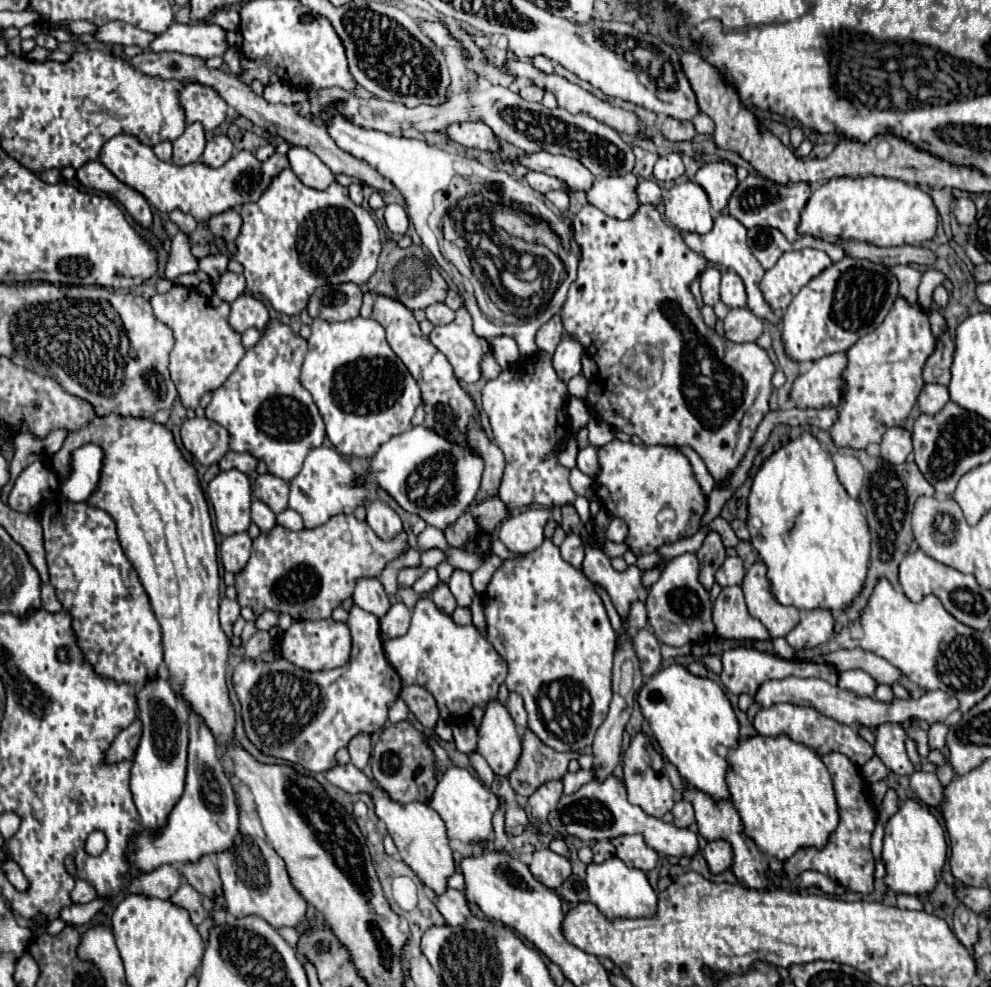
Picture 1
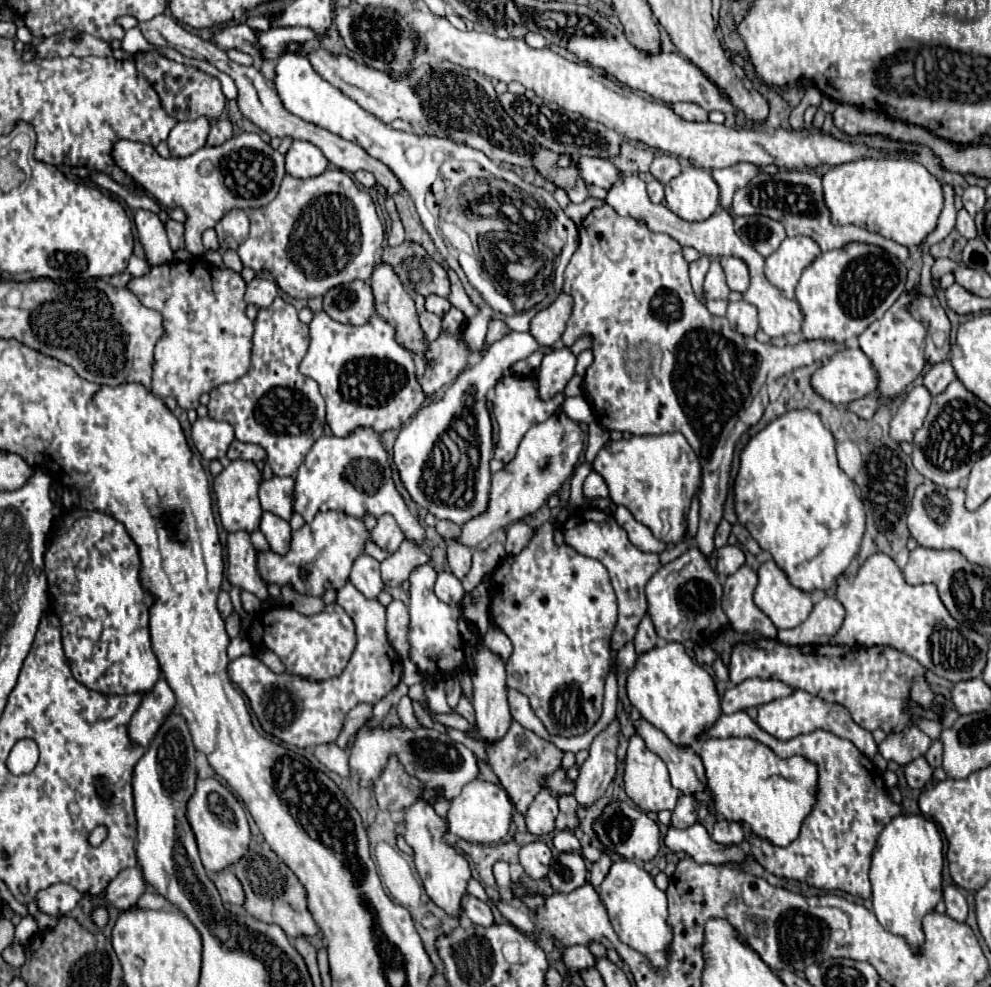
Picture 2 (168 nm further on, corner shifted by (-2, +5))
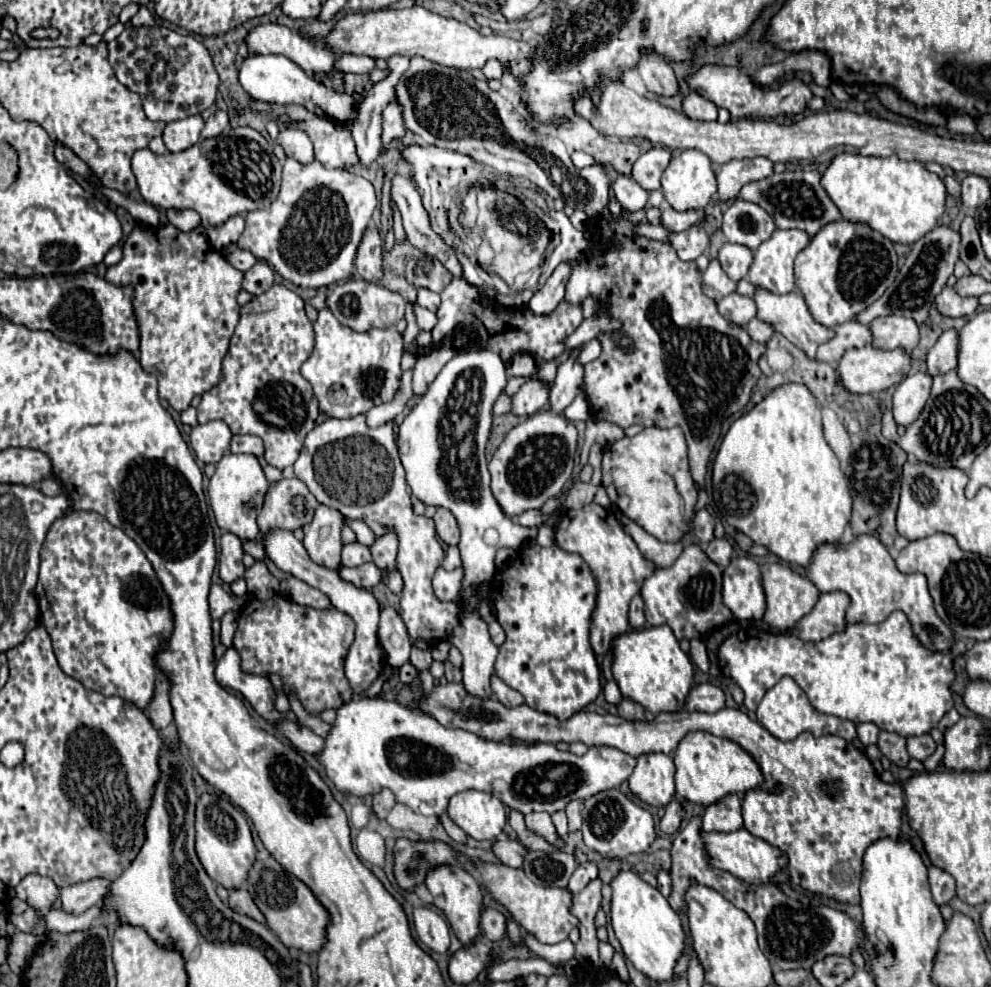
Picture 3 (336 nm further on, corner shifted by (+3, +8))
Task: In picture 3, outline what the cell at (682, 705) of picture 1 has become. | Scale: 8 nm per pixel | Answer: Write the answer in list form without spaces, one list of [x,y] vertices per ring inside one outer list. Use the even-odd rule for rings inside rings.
[[[647,626],[619,634],[611,642],[613,678],[619,680],[621,694],[639,702],[653,714],[677,712],[693,686],[693,664],[679,648],[677,638],[669,626]]]

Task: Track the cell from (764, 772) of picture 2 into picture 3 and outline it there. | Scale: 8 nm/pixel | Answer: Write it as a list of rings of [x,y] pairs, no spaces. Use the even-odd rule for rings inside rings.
[[[689,732],[673,750],[673,760],[677,766],[675,786],[677,794],[701,804],[709,806],[719,798],[733,792],[747,792],[749,788],[757,788],[763,780],[757,762],[735,742],[717,738],[709,732]]]

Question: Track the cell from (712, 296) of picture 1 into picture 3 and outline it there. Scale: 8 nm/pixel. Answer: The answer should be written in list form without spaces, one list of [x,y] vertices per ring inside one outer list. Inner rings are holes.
[[[711,260],[703,274],[703,292],[709,298],[713,298],[715,302],[719,302],[723,296],[735,292],[735,288],[737,288],[737,282],[729,280],[729,276],[721,268],[719,260]]]

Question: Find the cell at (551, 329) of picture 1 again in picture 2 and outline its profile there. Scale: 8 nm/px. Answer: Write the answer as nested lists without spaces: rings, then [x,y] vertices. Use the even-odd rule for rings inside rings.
[[[562,293],[550,307],[536,313],[536,317],[530,323],[530,335],[540,345],[546,345],[546,347],[558,345],[564,333],[566,321],[570,319],[570,311],[572,311],[572,297]]]

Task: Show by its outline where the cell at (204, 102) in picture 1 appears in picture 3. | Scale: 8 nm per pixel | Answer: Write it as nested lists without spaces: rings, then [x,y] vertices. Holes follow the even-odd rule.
[[[127,26],[115,40],[107,44],[109,64],[117,80],[143,100],[149,120],[183,120],[205,112],[217,96],[219,76],[207,48],[193,36],[177,34],[169,28],[137,28]]]

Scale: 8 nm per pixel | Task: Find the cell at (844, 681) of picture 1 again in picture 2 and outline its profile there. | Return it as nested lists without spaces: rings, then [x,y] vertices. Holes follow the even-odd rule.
[[[796,689],[792,695],[788,697],[782,697],[782,699],[774,699],[766,705],[760,705],[758,707],[758,725],[774,735],[776,739],[780,741],[788,741],[792,737],[798,737],[798,735],[804,735],[804,733],[812,733],[816,729],[824,729],[824,731],[830,731],[834,733],[836,737],[842,737],[842,739],[848,739],[852,741],[868,759],[874,759],[874,755],[878,753],[878,745],[876,741],[872,739],[872,733],[862,729],[860,725],[856,725],[850,717],[850,711],[846,711],[844,705],[838,705],[838,703],[826,703],[826,701],[820,701],[818,697],[802,691],[802,689]]]

